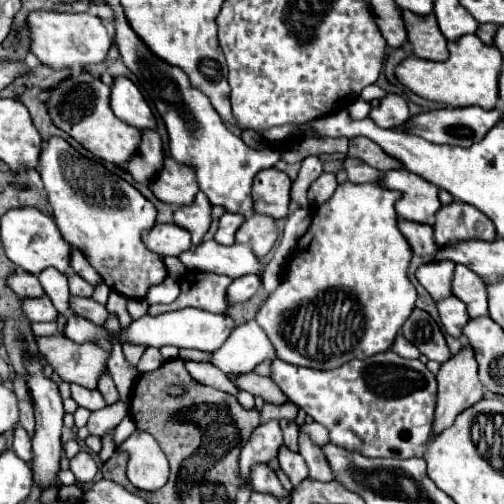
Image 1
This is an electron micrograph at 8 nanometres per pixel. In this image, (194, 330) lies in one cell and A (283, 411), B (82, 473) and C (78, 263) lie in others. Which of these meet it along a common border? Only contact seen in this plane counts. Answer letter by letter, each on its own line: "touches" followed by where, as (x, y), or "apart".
A: apart
B: apart
C: apart

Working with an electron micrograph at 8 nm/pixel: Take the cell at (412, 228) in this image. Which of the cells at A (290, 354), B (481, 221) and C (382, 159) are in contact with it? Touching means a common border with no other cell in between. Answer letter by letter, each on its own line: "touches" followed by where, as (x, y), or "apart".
A: touches (403, 235)
B: touches (434, 237)
C: apart

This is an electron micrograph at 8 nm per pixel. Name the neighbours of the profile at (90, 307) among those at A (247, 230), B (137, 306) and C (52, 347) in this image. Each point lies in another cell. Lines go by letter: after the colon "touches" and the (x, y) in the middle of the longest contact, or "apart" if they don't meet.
A: apart
B: apart
C: apart

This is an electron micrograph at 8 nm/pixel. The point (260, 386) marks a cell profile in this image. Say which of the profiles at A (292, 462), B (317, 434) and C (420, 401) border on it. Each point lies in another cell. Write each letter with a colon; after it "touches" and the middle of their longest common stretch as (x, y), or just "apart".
A: apart
B: apart
C: touches (280, 388)

